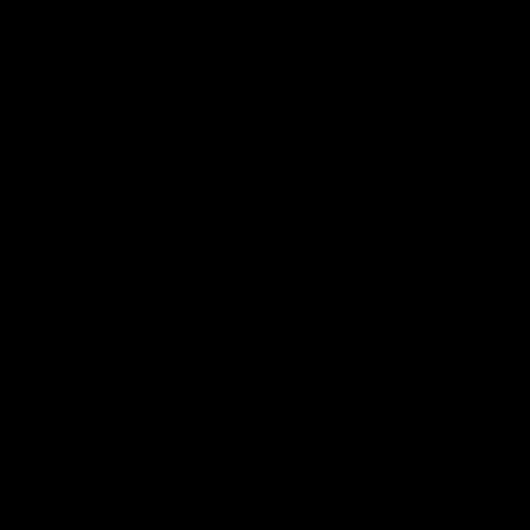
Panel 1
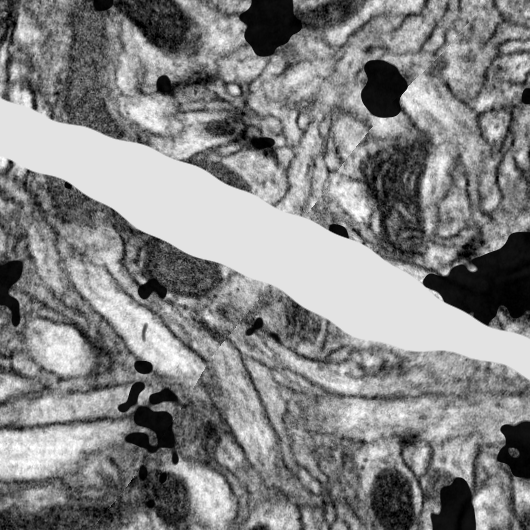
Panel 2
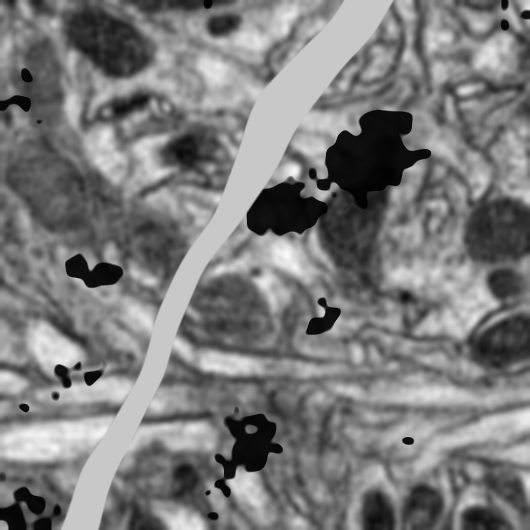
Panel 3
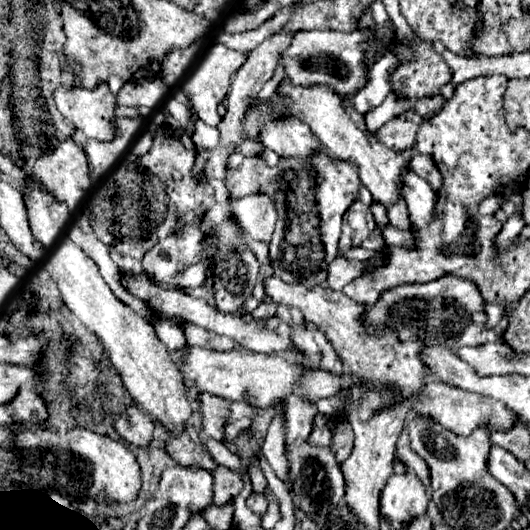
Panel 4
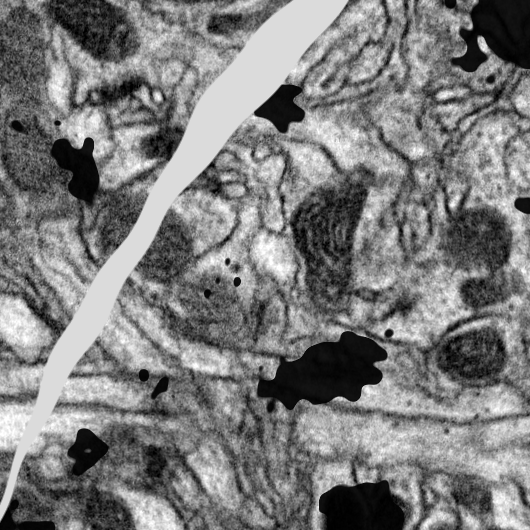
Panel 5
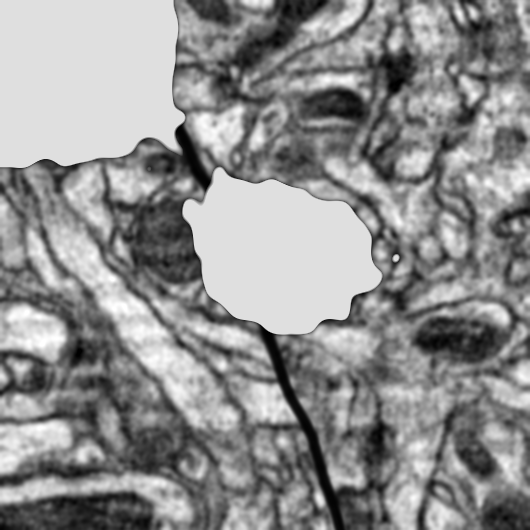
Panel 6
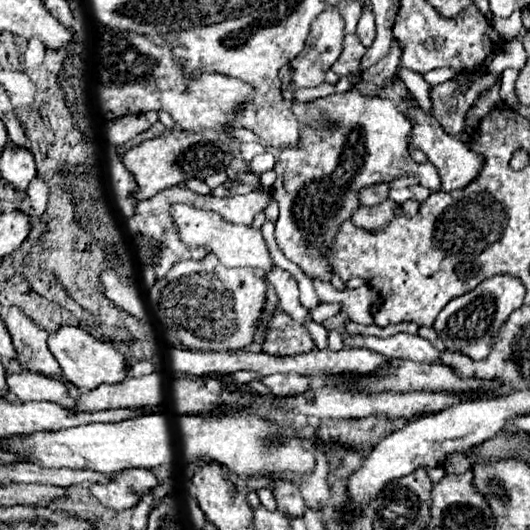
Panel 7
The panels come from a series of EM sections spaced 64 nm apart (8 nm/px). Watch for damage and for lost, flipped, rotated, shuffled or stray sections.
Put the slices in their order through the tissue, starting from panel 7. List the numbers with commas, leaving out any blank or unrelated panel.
7, 3, 5, 2, 4, 6

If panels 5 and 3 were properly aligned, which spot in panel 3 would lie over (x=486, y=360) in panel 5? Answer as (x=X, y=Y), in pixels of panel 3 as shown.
(x=517, y=349)

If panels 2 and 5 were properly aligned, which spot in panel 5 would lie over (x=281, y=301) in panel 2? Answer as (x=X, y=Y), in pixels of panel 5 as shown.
(x=237, y=300)

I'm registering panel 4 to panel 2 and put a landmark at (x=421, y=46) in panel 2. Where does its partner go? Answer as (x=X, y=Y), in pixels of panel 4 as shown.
(x=347, y=28)

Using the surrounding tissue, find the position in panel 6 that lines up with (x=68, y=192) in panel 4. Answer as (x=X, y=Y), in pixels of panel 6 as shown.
(x=89, y=219)

